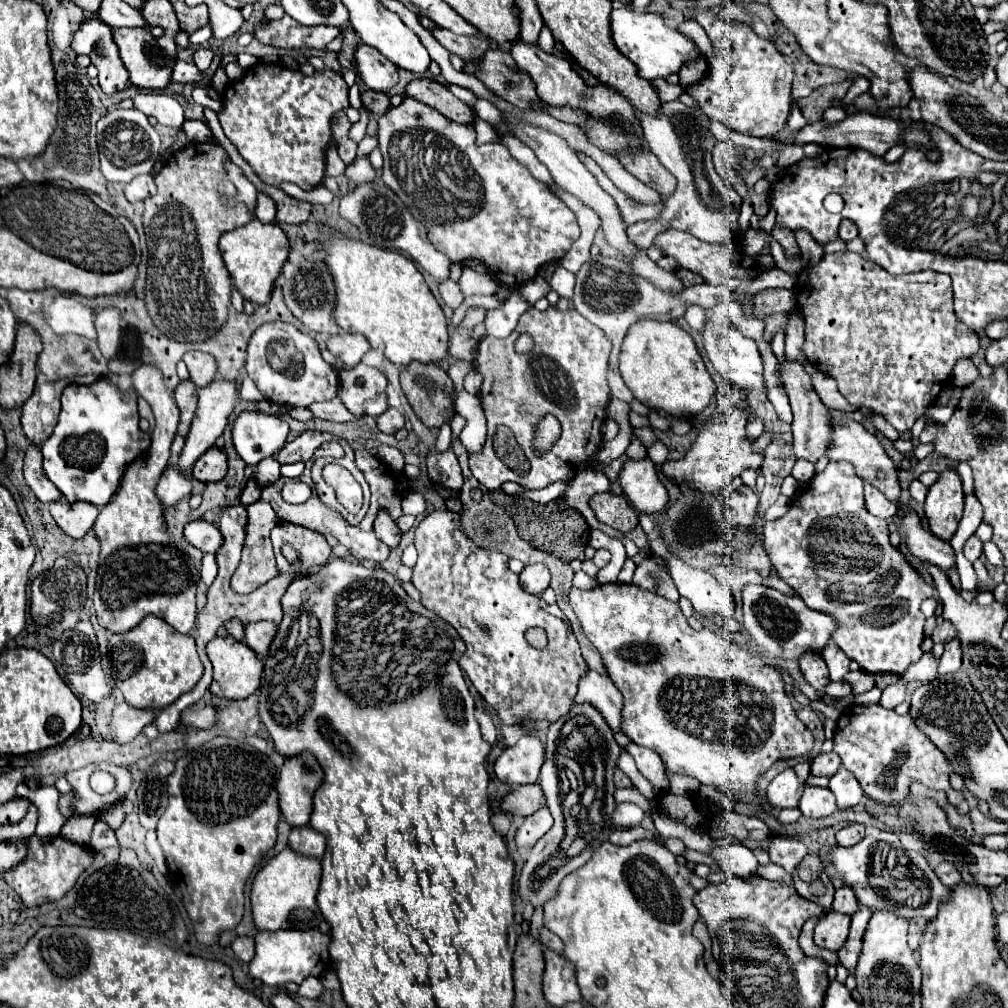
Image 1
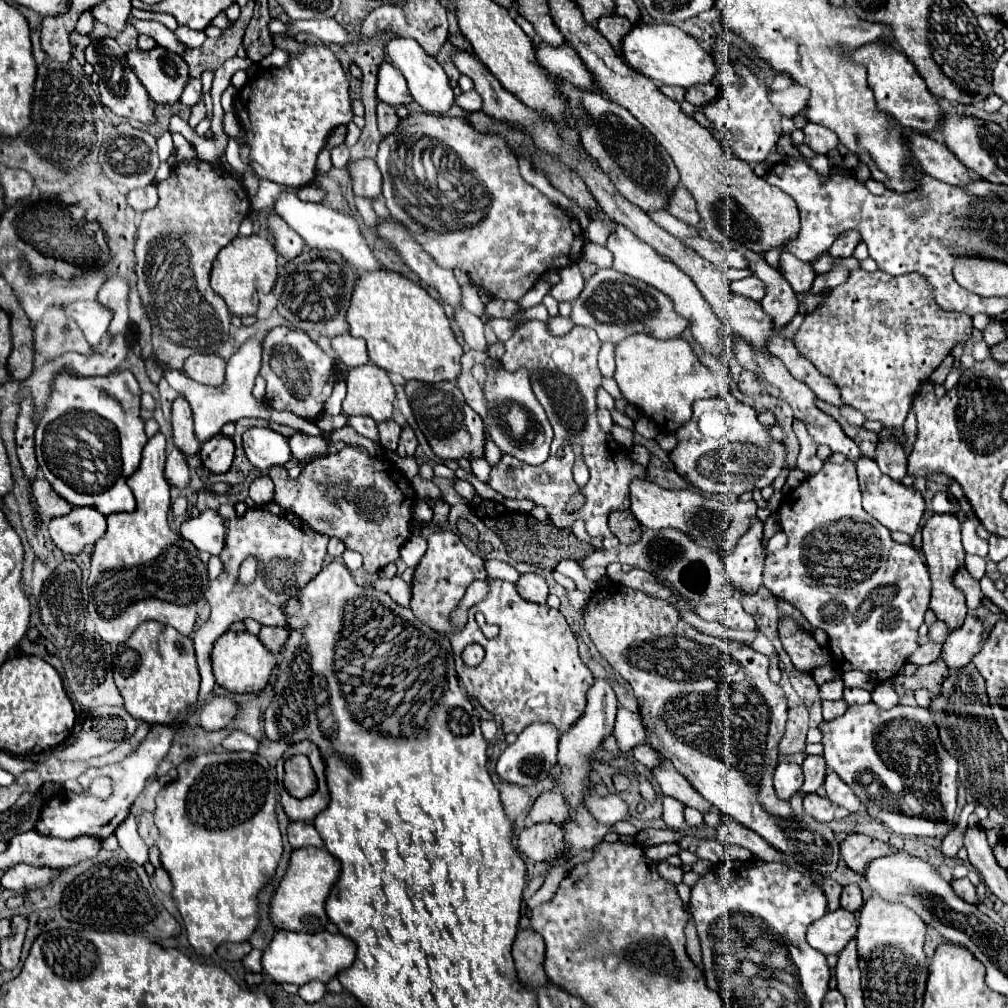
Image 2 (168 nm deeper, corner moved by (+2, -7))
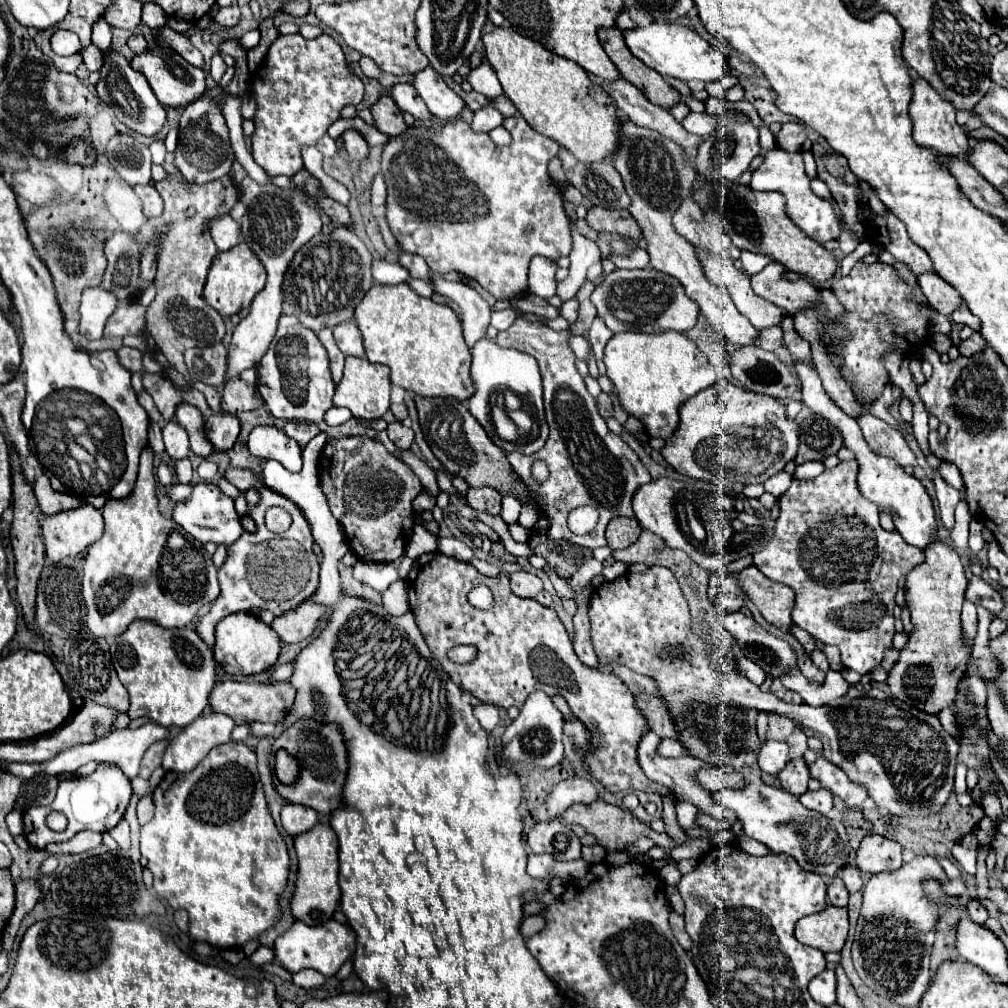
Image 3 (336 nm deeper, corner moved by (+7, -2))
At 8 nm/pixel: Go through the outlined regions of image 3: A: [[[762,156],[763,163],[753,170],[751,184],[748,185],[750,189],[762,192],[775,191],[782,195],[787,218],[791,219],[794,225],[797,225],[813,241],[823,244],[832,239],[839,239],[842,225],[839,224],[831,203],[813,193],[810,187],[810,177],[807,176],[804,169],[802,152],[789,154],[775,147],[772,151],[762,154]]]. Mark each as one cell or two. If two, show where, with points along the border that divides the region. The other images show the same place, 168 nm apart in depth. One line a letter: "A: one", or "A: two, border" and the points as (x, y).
A: one

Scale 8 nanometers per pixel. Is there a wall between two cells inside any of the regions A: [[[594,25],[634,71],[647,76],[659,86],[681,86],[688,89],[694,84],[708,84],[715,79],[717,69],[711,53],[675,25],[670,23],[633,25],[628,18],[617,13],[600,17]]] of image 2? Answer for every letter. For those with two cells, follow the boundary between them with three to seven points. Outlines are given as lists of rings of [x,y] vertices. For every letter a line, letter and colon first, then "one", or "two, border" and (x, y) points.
A: two, border (633, 25), (621, 39), (619, 45), (620, 53)

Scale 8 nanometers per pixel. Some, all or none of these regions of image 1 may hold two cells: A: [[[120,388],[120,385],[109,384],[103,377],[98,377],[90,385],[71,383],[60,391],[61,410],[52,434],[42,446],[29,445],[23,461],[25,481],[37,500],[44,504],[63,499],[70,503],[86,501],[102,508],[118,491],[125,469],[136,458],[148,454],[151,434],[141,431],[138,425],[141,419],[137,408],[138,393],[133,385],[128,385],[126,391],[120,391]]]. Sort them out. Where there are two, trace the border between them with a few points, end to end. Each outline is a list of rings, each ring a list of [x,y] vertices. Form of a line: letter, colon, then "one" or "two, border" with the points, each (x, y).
A: two, border (41, 446), (40, 452), (44, 474), (64, 498)

